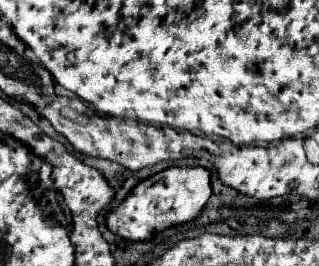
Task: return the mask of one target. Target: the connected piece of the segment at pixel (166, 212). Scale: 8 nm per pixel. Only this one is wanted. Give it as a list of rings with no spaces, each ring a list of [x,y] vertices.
[[[168,167],[144,181],[140,181],[126,199],[106,215],[106,227],[124,239],[146,241],[158,231],[172,225],[192,221],[200,215],[212,195],[210,173],[204,167]]]

